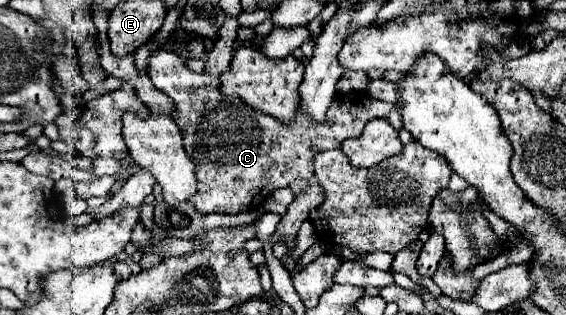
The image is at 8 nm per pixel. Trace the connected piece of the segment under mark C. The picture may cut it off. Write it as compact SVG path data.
M155 50L149 58L149 78L153 86L161 92L165 92L173 100L173 118L183 134L183 146L187 156L195 164L195 174L199 182L199 190L189 202L193 208L201 214L239 214L249 212L257 208L261 202L265 202L277 188L283 188L283 178L265 178L265 174L273 168L283 168L283 164L289 162L293 154L319 154L323 150L341 148L343 140L361 136L361 130L371 118L385 118L393 104L369 98L367 92L355 92L355 94L337 94L333 100L333 106L327 110L325 122L313 122L309 114L305 114L305 108L299 106L295 118L291 122L281 122L265 112L259 112L245 104L237 96L223 96L219 80L211 75L193 72L187 68L185 60L181 60L177 54L169 50Z

